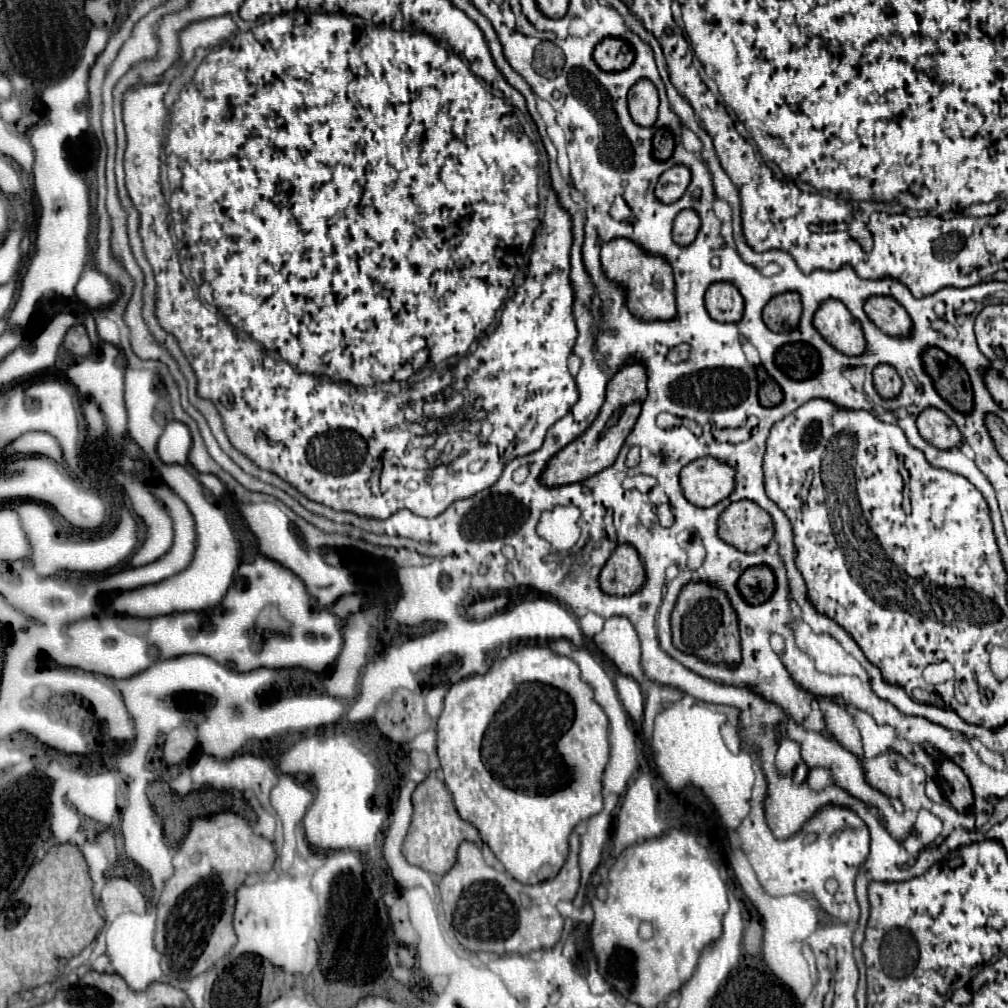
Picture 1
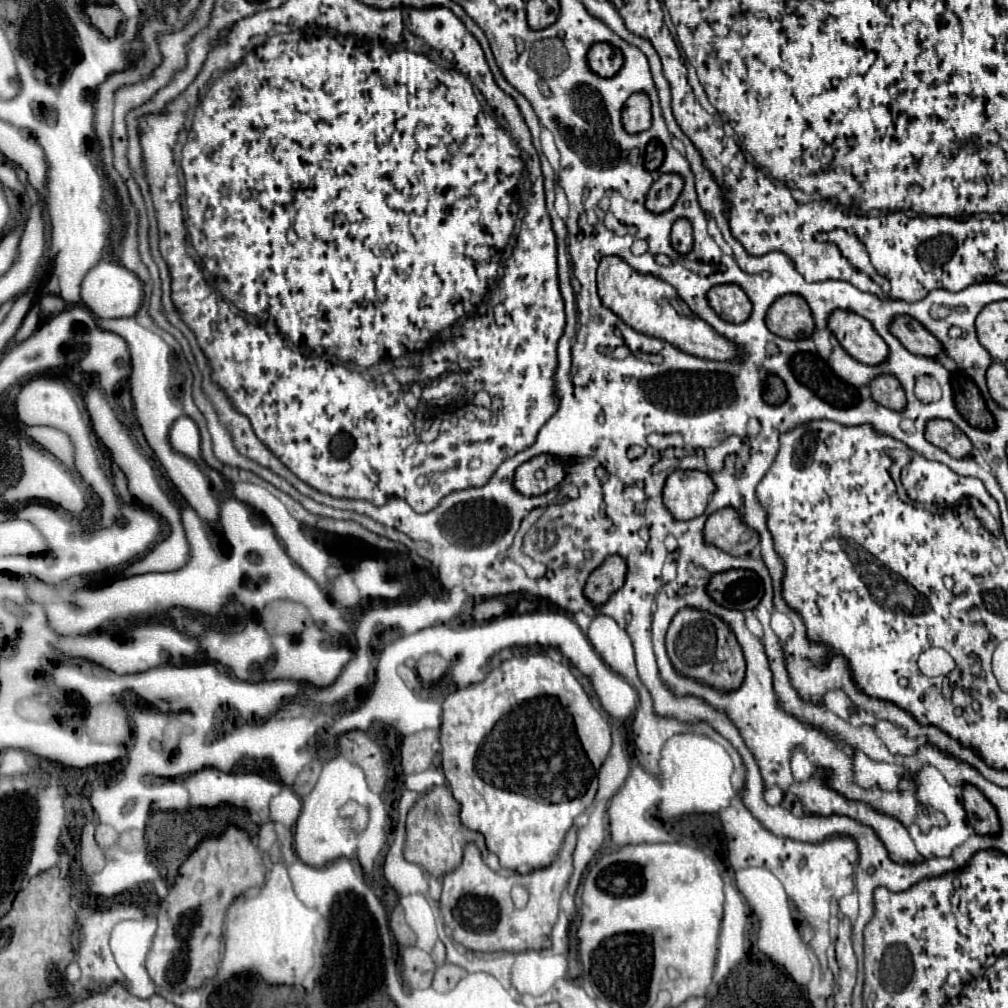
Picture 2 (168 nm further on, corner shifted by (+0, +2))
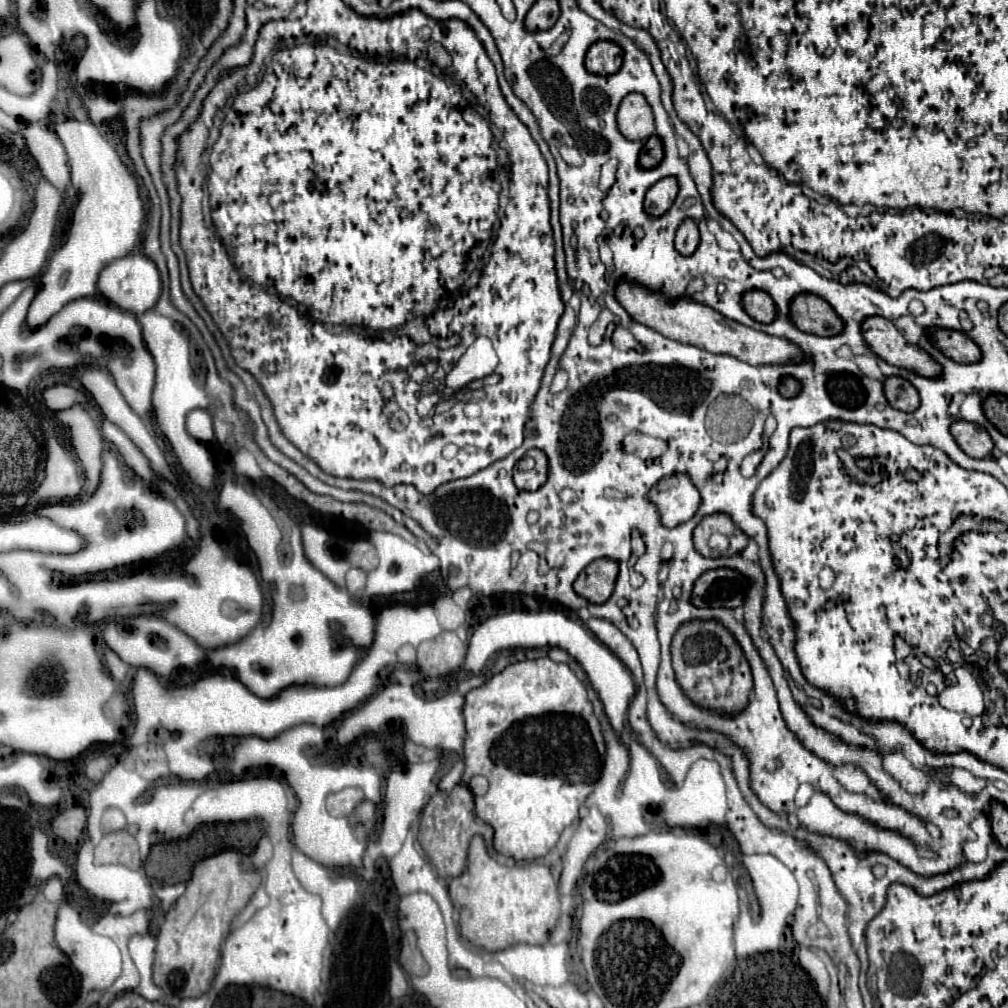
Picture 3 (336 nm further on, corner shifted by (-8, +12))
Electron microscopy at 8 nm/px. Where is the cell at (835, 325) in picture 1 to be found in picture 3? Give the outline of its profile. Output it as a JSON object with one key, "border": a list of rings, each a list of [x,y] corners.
{"border":[[[880,316],[866,318],[862,332],[868,346],[888,364],[906,368],[924,378],[938,378],[942,374],[942,366],[918,344],[910,344],[890,320]]]}

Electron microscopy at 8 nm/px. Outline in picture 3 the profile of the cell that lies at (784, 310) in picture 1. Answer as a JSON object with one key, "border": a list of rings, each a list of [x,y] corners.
{"border":[[[814,294],[796,296],[790,306],[790,318],[800,330],[818,336],[838,336],[844,330],[844,322],[834,308]]]}

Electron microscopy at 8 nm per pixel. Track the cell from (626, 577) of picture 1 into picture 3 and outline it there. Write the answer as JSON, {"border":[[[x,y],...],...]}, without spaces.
{"border":[[[600,558],[578,574],[572,588],[578,596],[586,598],[588,602],[604,604],[614,590],[616,576],[618,576],[618,564],[614,560]]]}

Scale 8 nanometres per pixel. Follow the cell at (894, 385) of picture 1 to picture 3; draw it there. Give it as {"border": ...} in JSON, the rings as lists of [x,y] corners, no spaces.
{"border":[[[892,376],[884,380],[884,392],[892,408],[902,410],[902,412],[914,412],[920,404],[918,390],[904,378]]]}

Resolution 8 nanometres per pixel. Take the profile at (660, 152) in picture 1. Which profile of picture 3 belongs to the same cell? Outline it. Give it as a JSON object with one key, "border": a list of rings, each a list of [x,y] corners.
{"border":[[[650,136],[640,152],[640,166],[642,168],[656,168],[662,162],[662,156],[664,156],[664,150],[662,150],[660,138]]]}

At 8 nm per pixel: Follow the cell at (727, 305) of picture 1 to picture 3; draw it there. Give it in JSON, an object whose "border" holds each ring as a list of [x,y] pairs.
{"border":[[[762,290],[746,292],[746,296],[744,296],[744,308],[746,308],[746,312],[754,320],[758,320],[762,324],[770,324],[774,320],[774,316],[776,316],[774,300],[766,292],[762,292]]]}

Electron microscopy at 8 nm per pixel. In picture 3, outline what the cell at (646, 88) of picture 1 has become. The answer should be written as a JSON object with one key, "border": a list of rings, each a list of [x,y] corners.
{"border":[[[628,94],[622,98],[616,122],[620,134],[628,140],[644,142],[654,134],[654,114],[642,94]]]}

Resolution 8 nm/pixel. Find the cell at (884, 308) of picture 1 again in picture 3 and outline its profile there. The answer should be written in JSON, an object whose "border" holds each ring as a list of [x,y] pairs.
{"border":[[[932,330],[932,340],[938,350],[942,350],[954,362],[972,364],[982,358],[980,348],[964,334],[956,330]]]}

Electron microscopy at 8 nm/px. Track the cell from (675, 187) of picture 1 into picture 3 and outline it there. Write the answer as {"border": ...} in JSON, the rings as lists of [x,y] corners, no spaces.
{"border":[[[662,178],[658,180],[648,192],[646,192],[646,200],[644,200],[644,210],[650,216],[662,216],[664,212],[668,212],[668,208],[674,204],[678,194],[678,182],[676,178]]]}

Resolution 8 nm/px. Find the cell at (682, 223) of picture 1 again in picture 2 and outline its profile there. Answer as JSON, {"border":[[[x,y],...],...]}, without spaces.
{"border":[[[678,218],[672,226],[672,246],[680,252],[680,254],[686,254],[692,250],[692,224],[690,220],[686,218]]]}

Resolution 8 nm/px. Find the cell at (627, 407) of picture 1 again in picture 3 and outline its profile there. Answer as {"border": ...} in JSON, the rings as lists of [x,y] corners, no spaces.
{"border":[[[532,448],[526,454],[534,458],[534,468],[528,472],[514,468],[514,484],[518,490],[538,490],[548,478],[548,458],[538,448]]]}

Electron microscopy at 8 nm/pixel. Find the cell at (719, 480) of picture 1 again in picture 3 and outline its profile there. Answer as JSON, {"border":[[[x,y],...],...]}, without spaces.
{"border":[[[684,474],[662,478],[656,486],[650,488],[646,498],[656,506],[660,522],[666,528],[674,528],[690,520],[700,506],[700,492]]]}

